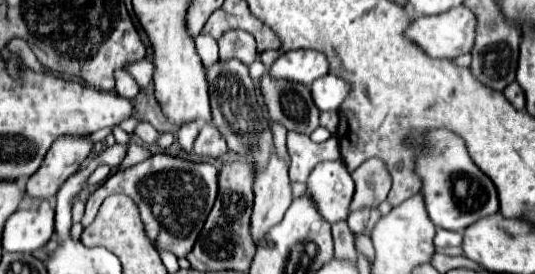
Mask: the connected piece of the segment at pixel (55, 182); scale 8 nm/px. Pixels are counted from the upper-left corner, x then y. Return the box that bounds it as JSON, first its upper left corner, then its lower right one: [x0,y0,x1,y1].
[27,134,93,198]

